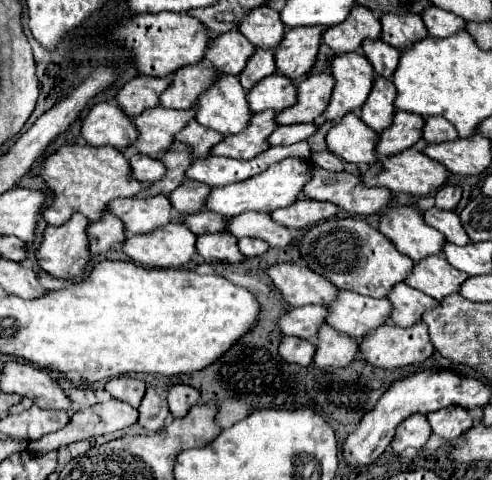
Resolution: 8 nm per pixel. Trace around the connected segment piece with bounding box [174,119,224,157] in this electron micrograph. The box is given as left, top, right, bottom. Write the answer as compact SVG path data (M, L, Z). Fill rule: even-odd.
M194 119L188 121L186 127L174 135L176 141L180 141L192 149L194 157L204 157L206 153L210 153L210 145L216 145L218 141L222 141L222 137L224 137L222 133L204 127Z

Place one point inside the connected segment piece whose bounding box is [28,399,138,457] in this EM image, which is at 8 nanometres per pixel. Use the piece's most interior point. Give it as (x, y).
(101, 418)

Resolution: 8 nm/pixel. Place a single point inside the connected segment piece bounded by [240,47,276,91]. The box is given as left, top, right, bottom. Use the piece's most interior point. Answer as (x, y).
(261, 64)

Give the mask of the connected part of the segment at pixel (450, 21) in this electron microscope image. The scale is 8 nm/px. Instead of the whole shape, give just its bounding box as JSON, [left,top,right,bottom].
[422,5,466,37]

